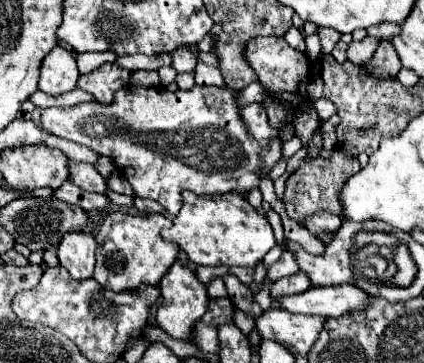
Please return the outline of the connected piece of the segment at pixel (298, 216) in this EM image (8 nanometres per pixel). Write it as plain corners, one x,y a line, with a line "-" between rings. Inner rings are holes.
335,149
329,161
323,157
313,159
313,161
303,161
299,169
287,179
285,197
283,197
287,215
299,225
303,225
303,221
317,211
329,211
333,215
343,217
343,205
339,205
339,189
347,183
347,177
353,177
355,173
359,173
359,169
361,167
357,159
353,159
341,149

